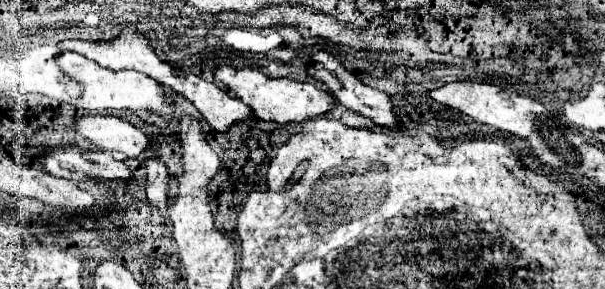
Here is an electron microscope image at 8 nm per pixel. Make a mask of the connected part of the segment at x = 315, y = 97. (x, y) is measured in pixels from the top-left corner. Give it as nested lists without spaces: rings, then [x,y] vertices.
[[[219,67],[213,77],[225,83],[237,97],[255,109],[255,115],[263,121],[275,123],[299,123],[309,117],[323,115],[335,107],[335,97],[311,83],[301,83],[295,79],[271,79],[263,75],[259,69],[233,69],[233,67]]]

